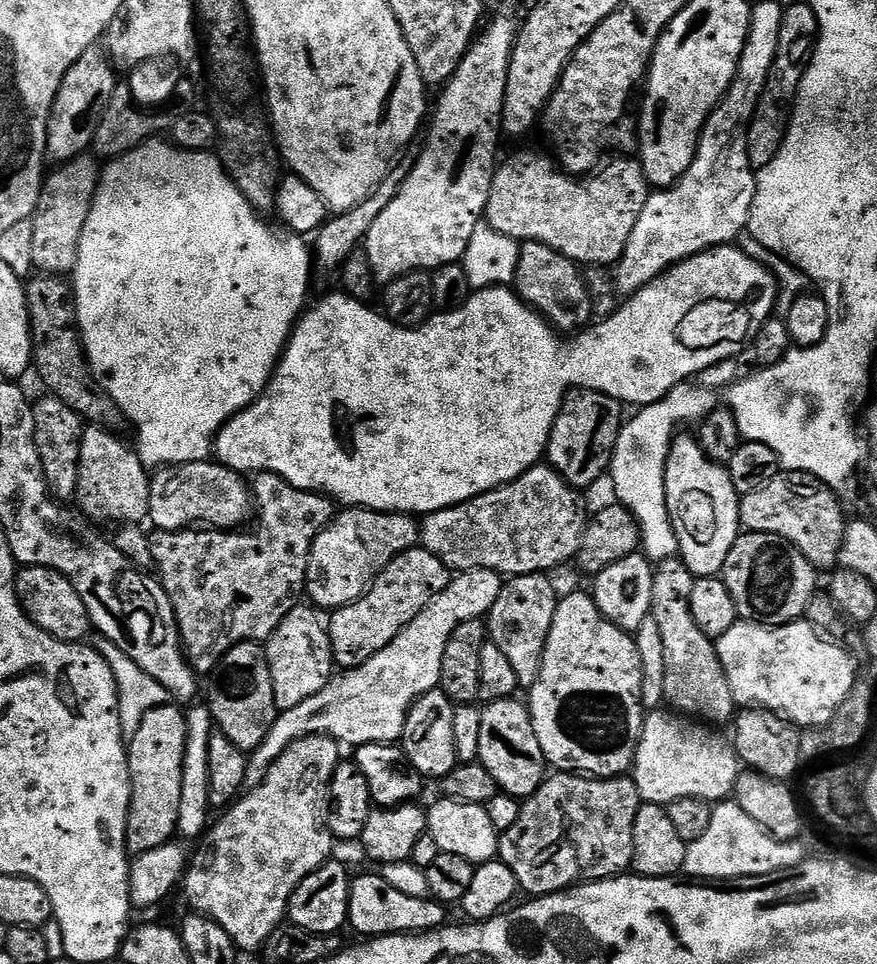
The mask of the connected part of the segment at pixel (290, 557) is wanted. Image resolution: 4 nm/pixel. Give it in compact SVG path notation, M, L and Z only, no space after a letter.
M261 472L255 477L255 480L251 485L251 490L254 497L254 508L258 513L258 519L255 521L255 524L257 523L256 528L249 527L247 530L209 530L204 526L193 526L184 528L180 532L161 532L156 530L148 537L150 554L154 554L154 568L158 573L158 579L174 606L176 625L180 628L180 643L189 661L194 662L195 667L200 670L207 666L208 660L212 660L212 662L219 661L220 657L227 654L234 646L245 644L248 640L267 641L268 637L274 634L274 630L278 630L278 626L286 618L286 614L290 614L290 610L294 610L298 606L299 600L296 599L299 596L303 597L306 592L308 558L312 554L312 544L316 541L316 536L320 529L330 519L329 513L326 514L324 512L328 512L334 507L333 501L329 497L314 492L303 492L300 488L290 486L283 478L275 476L272 472Z

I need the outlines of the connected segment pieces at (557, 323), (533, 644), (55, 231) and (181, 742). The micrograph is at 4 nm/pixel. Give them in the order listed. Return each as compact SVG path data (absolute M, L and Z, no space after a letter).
M531 242L520 244L514 291L525 304L531 304L547 317L552 327L561 333L575 334L593 323L593 298L588 281L574 261L550 246Z
M535 572L529 576L513 576L501 587L498 602L494 602L486 617L486 627L491 643L496 644L510 664L520 683L520 688L531 689L544 663L544 647L554 622L558 603L556 588L548 581L547 575Z
M85 154L73 160L67 160L55 169L57 172L49 171L45 175L44 185L40 187L40 201L31 219L34 226L34 269L37 273L61 278L75 273L78 262L78 242L82 242L82 230L86 227L86 218L90 218L92 203L100 185L102 168L96 163L98 160L95 155Z
M169 702L150 710L150 714L142 718L138 734L127 741L132 797L126 826L126 846L133 857L146 854L146 850L158 850L158 846L169 843L177 835L187 729L185 709Z

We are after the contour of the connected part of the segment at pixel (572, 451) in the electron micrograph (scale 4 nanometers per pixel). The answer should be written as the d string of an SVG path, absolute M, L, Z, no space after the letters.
M573 388L564 397L564 404L560 407L558 418L554 422L554 430L550 434L546 460L557 472L563 474L577 489L585 490L600 475L607 473L612 466L612 455L620 437L620 430L626 423L625 405L605 392L590 390L589 388Z

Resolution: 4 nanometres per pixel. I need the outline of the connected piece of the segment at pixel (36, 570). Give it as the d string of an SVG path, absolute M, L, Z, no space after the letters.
M37 564L21 567L16 574L16 597L20 600L24 615L55 640L78 644L89 639L93 626L86 606L78 590L74 590L71 582L58 570Z

